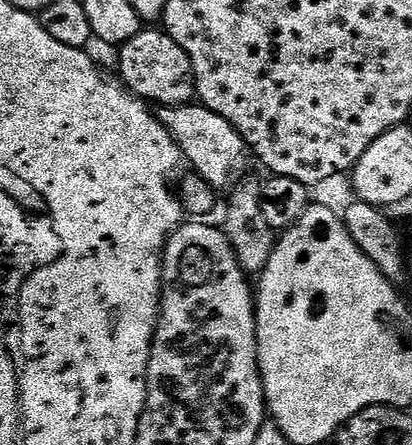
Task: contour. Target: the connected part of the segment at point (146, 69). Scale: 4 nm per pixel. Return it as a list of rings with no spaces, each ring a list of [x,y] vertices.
[[[144,30],[129,38],[129,42],[118,45],[118,79],[132,96],[151,106],[176,108],[179,104],[192,103],[196,99],[193,62],[189,62],[189,54],[185,54],[185,50],[173,42],[166,30],[158,31]]]

